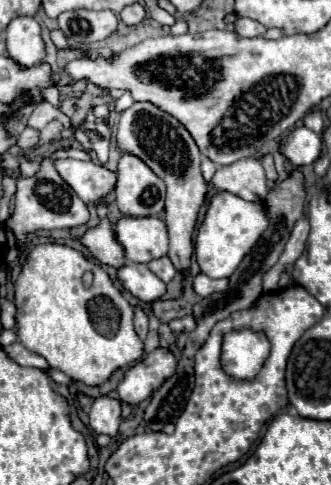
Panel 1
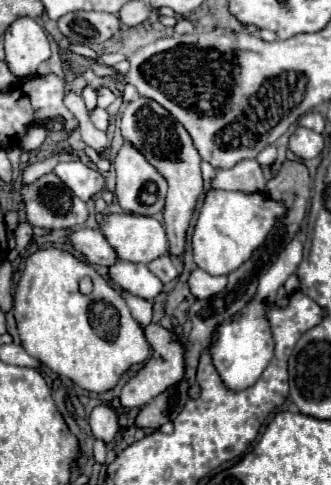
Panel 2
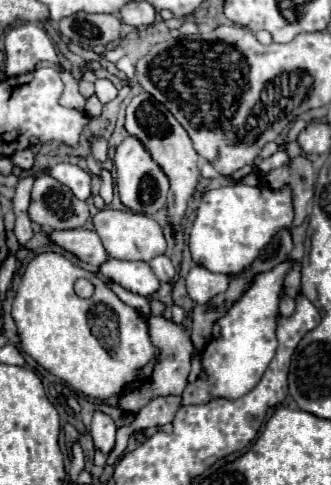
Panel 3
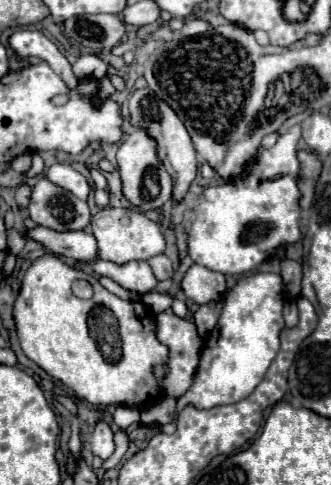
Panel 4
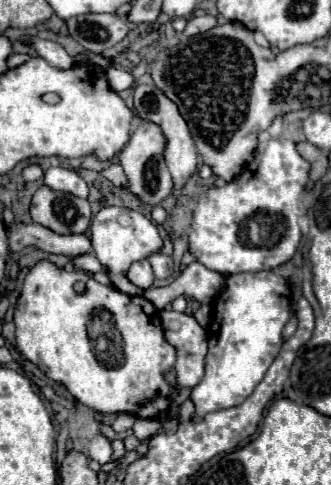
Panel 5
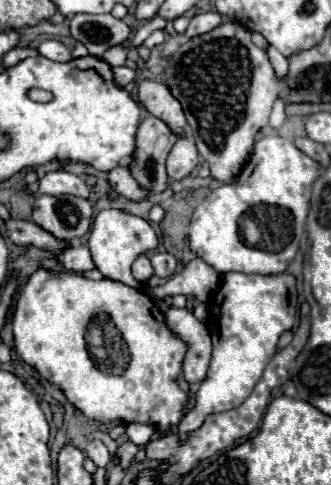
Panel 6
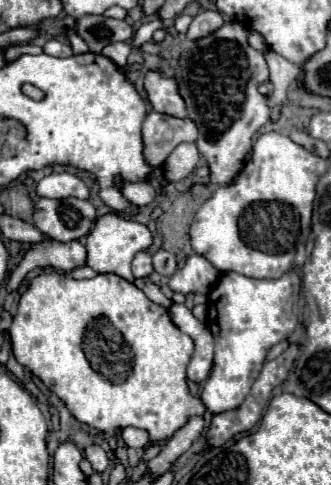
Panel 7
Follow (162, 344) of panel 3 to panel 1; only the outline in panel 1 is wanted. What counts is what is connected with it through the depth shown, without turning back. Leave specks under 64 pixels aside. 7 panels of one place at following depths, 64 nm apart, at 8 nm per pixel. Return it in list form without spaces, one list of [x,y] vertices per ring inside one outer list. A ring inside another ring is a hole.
[[[156,348],[144,360],[140,360],[134,368],[130,368],[124,380],[118,386],[120,402],[124,404],[140,404],[150,394],[154,394],[164,380],[176,374],[178,358],[170,352],[170,348]]]

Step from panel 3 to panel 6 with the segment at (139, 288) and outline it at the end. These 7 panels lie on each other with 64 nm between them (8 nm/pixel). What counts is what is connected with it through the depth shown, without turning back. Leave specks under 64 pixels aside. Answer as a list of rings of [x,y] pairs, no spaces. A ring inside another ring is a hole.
[[[74,242],[72,248],[64,248],[64,252],[56,252],[56,260],[68,272],[84,272],[84,270],[94,268],[94,262],[90,258],[90,250],[80,242]],[[140,254],[140,256],[136,258],[136,262],[132,264],[132,274],[134,274],[134,278],[136,278],[140,284],[146,284],[146,282],[148,282],[148,278],[154,274],[148,254]]]

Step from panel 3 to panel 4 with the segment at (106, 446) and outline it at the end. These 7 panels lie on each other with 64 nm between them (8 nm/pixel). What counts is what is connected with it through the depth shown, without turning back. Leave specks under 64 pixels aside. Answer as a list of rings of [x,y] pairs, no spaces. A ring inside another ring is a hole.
[[[98,422],[96,428],[94,428],[94,434],[90,438],[90,450],[94,456],[102,458],[102,460],[108,460],[114,452],[114,442],[112,442],[112,430],[106,422]]]

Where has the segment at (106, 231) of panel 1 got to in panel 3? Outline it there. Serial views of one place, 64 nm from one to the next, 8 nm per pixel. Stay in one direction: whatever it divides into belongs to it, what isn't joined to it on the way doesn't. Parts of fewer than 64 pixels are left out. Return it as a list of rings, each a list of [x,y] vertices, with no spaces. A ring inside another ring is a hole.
[[[76,228],[76,230],[50,230],[48,238],[62,250],[74,254],[76,258],[80,258],[86,264],[92,266],[100,266],[108,256],[104,252],[104,246],[98,238],[96,232],[92,230],[84,230],[84,228]]]

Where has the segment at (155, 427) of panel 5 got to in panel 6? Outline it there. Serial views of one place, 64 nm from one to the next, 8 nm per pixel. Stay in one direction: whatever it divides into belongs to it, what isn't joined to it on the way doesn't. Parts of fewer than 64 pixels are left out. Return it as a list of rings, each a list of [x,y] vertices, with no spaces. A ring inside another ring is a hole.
[[[128,424],[126,426],[126,434],[128,434],[128,440],[140,448],[144,448],[150,440],[152,440],[152,434],[154,430],[150,426],[144,426],[144,424]]]

